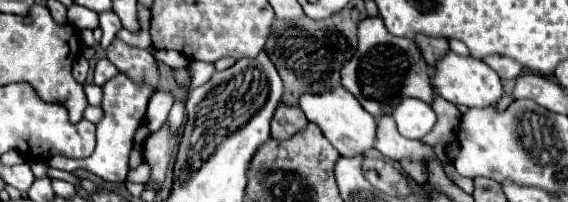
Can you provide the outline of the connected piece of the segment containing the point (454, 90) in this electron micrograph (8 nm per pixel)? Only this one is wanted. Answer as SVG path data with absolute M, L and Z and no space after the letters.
M449 52L447 56L443 56L437 66L435 66L435 76L433 76L433 86L437 88L437 92L457 104L457 106L469 106L469 108L487 108L493 106L501 100L503 96L503 86L499 82L499 76L493 68L489 68L483 60L477 60L473 56L469 58L461 58L455 52Z

